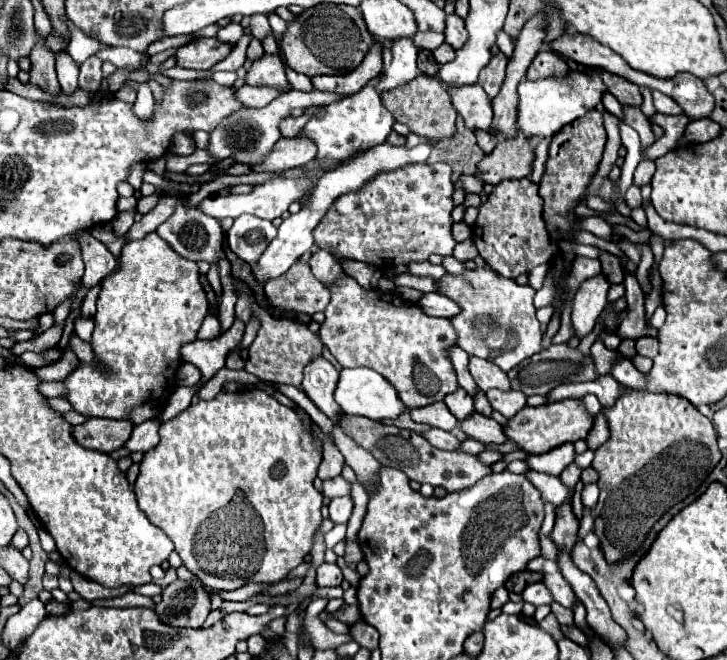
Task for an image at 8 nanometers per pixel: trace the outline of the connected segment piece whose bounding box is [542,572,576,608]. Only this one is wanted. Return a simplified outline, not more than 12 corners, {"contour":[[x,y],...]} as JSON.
{"contour":[[560,572],[544,574],[552,598],[566,608],[576,596]]}

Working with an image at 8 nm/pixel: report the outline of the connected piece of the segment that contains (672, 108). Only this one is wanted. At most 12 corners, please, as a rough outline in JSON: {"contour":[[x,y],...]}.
{"contour":[[652,91],[657,112],[682,114],[680,106],[660,91]]}

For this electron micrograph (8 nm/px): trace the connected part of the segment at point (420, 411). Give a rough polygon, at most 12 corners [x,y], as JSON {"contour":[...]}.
{"contour":[[444,402],[412,408],[412,420],[452,430],[456,416]]}

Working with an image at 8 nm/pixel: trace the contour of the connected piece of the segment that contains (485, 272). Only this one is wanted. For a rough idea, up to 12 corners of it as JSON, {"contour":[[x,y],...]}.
{"contour":[[486,266],[446,274],[458,346],[508,372],[542,350],[536,290]]}

